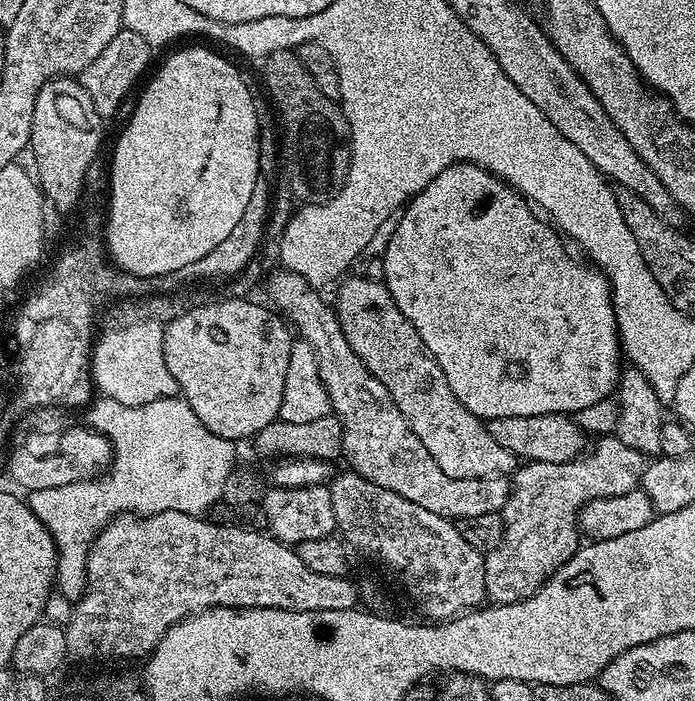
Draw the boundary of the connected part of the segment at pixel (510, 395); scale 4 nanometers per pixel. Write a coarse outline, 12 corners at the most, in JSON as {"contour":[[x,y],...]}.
{"contour":[[477,164],[400,212],[383,283],[479,420],[622,371],[612,289]]}

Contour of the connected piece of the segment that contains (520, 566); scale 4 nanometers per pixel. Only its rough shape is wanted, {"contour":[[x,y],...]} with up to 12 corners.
{"contour":[[615,435],[510,476],[492,604],[530,598],[582,544],[580,511],[637,491]]}

